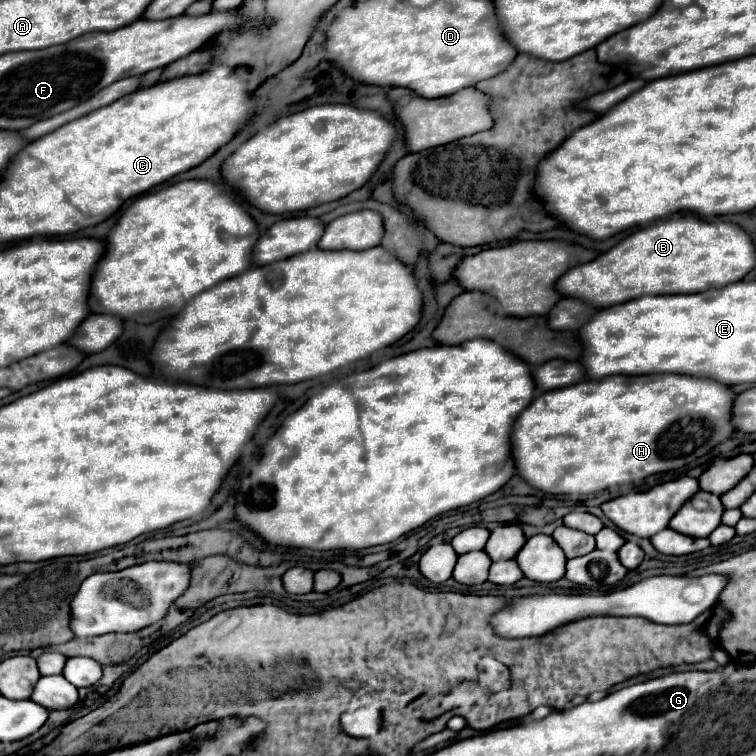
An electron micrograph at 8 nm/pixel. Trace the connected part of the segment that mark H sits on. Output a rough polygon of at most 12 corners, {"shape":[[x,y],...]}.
{"shape":[[608,376],[538,394],[516,474],[596,494],[732,436],[720,382]]}

